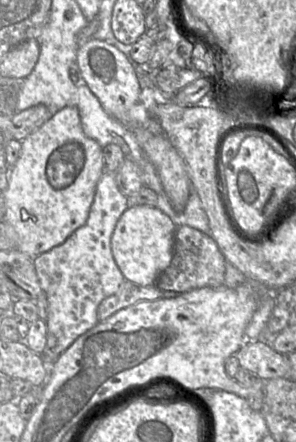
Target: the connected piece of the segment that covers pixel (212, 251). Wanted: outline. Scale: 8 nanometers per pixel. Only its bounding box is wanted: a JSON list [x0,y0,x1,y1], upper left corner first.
[155,226,226,293]

